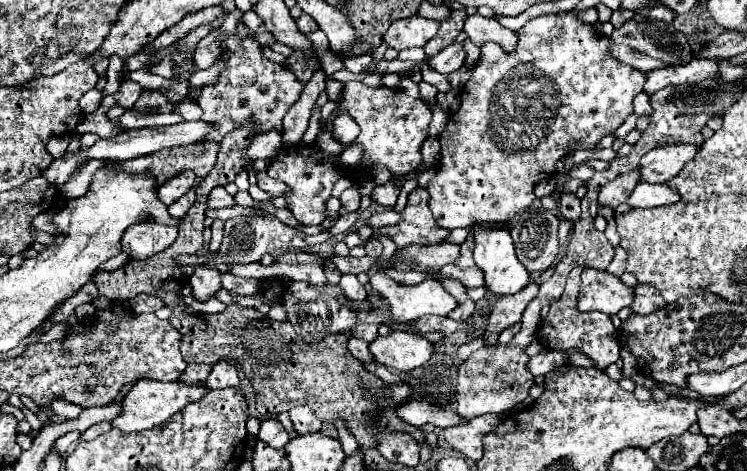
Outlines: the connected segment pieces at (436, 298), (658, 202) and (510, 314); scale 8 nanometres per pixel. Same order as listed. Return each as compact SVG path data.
M375 274L369 284L389 302L391 316L385 324L411 322L427 314L447 316L457 306L457 300L445 292L439 280L425 280L417 286L401 286L383 274Z
M641 184L629 194L629 206L631 208L653 208L653 206L663 206L663 204L673 204L679 200L679 194L665 186L665 184Z
M527 286L525 290L513 294L513 296L503 296L501 300L497 300L495 304L495 310L491 312L489 316L489 322L487 322L487 330L485 330L485 340L487 340L487 346L491 344L497 344L497 338L499 334L509 328L511 324L519 322L521 320L521 314L525 310L525 306L537 296L537 286Z

